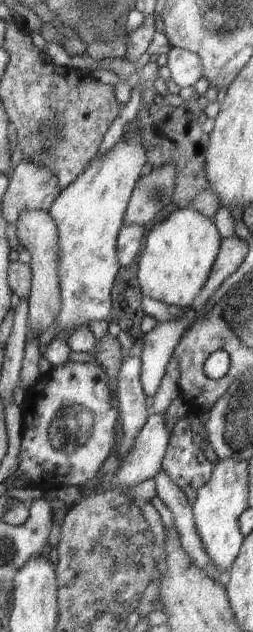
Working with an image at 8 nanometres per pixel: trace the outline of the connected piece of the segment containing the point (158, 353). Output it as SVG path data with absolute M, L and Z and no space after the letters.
M185 308L180 320L157 322L155 327L143 338L140 352L140 376L145 396L154 398L160 390L169 360L174 356L176 346L186 330L192 328L198 314L194 308Z

